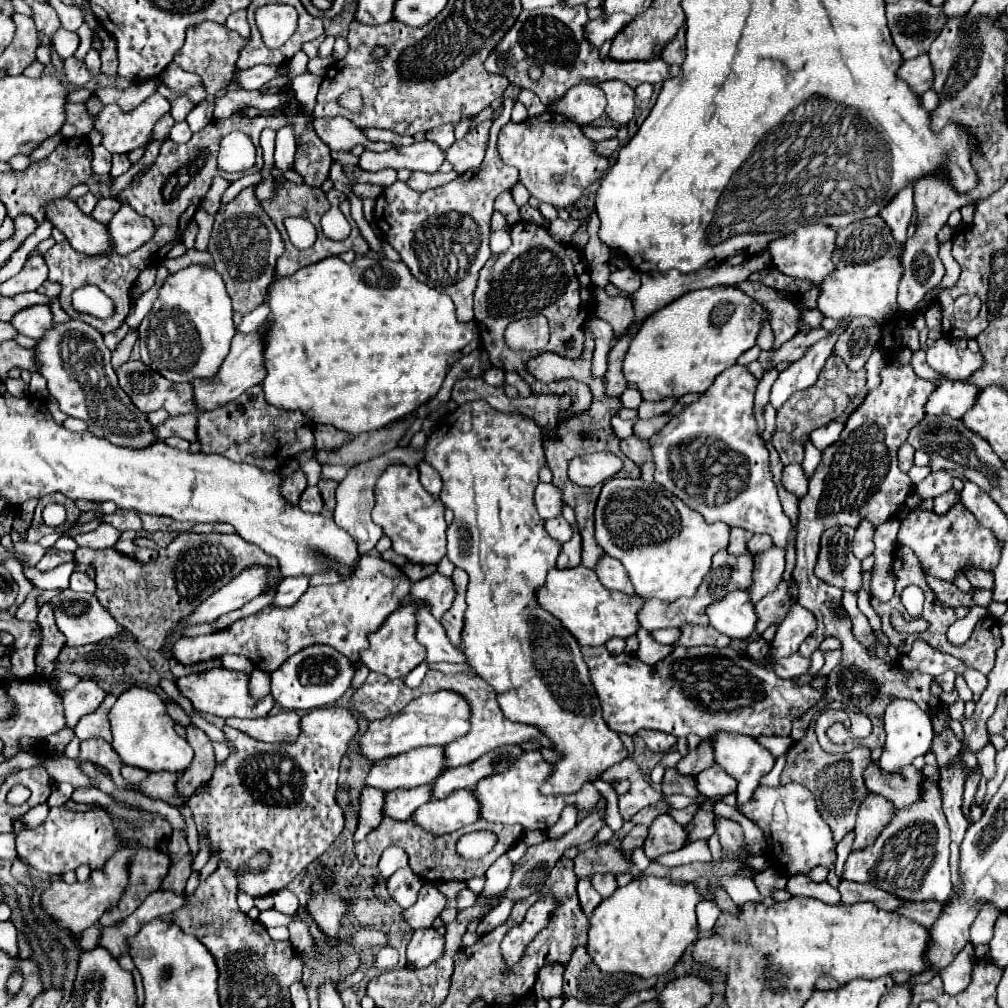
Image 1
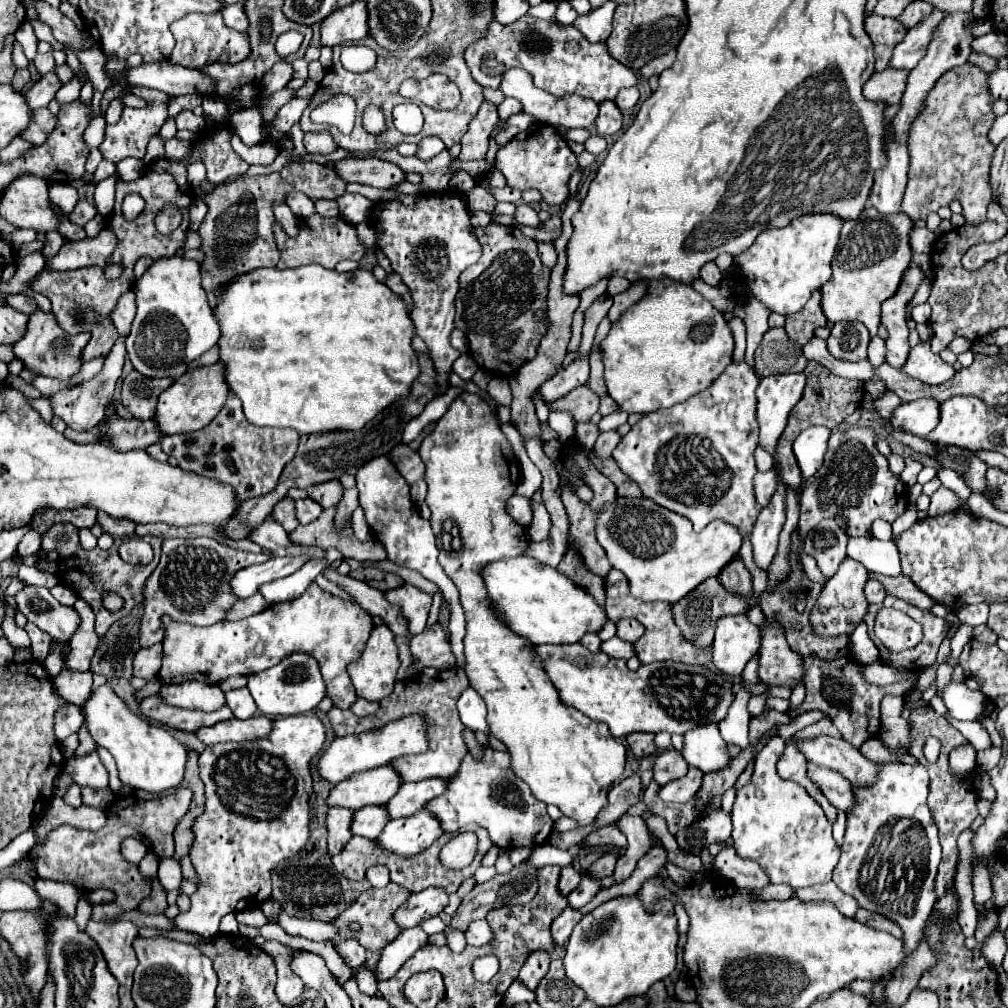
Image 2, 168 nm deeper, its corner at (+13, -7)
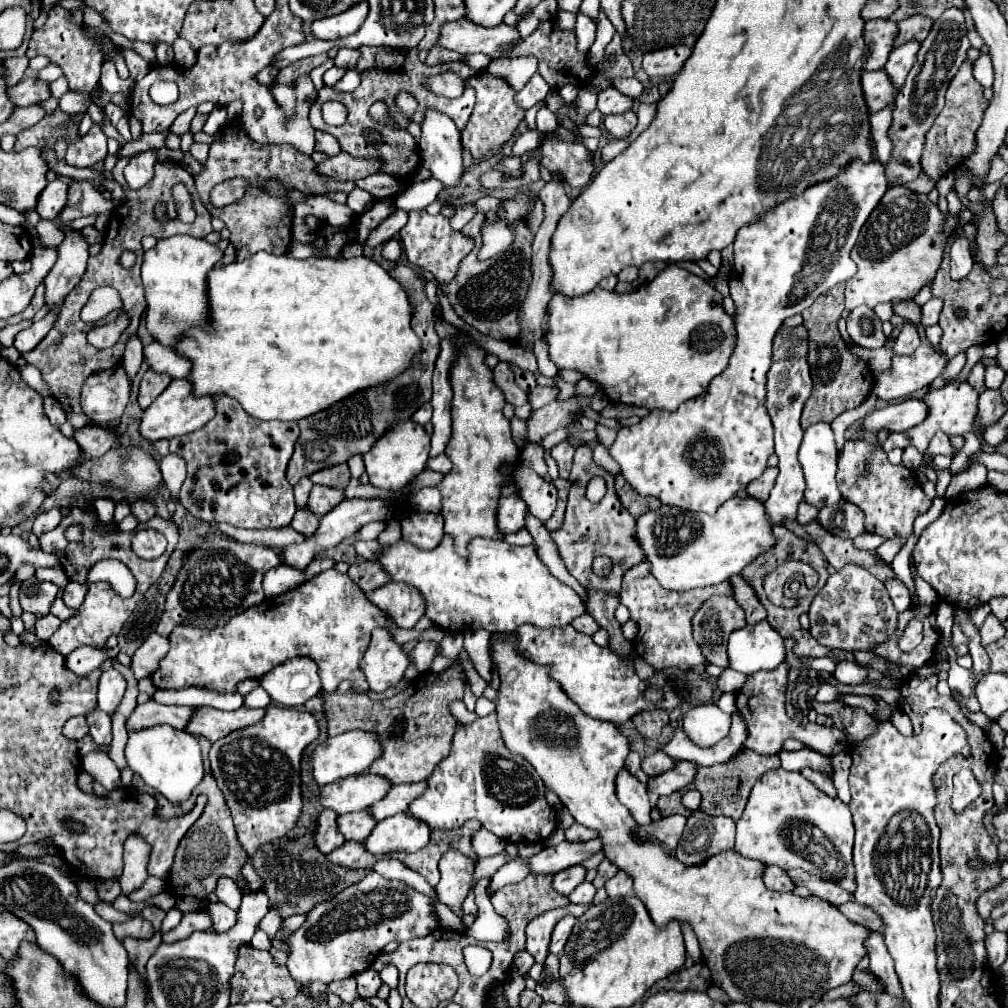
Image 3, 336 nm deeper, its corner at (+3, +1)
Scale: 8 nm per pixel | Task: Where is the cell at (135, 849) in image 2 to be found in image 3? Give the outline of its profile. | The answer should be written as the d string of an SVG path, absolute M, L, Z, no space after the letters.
M132 836L126 840L126 844L124 844L124 874L120 876L120 886L122 886L124 896L138 890L146 882L148 854L150 854L150 848L138 836Z

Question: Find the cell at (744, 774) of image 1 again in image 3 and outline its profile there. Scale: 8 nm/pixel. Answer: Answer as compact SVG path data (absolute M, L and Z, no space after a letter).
M716 704L694 706L684 714L682 722L688 738L702 748L714 746L730 730L730 714L724 714Z

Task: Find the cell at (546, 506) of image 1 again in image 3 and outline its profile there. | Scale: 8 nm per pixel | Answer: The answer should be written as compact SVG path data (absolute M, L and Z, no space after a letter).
M506 496L500 498L496 508L496 526L500 532L516 532L524 528L524 514L526 502L520 496Z

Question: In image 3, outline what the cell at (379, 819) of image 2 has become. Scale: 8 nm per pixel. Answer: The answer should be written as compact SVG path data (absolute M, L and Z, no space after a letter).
M360 810L360 812L338 816L336 824L338 824L338 830L344 836L344 840L364 842L368 838L368 834L372 832L372 828L376 826L376 820L372 820L368 816L370 816L368 810Z

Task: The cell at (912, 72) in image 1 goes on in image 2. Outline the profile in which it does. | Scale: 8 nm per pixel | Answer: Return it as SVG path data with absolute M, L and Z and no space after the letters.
M890 70L876 72L864 84L866 100L884 100L886 104L898 104L902 100L902 90L906 90L906 70Z

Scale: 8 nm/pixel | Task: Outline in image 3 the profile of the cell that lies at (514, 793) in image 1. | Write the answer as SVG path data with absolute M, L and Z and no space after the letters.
M496 712L488 714L486 718L476 718L472 724L458 726L452 738L450 754L436 766L436 770L432 770L426 782L428 786L424 794L414 798L406 812L426 822L430 828L452 830L452 828L460 828L466 820L476 818L492 834L504 838L510 844L520 844L520 842L544 842L558 824L556 812L550 808L550 804L544 798L544 782L540 780L532 764L520 758L518 754L512 754L504 746L504 740L498 728L498 720L496 720Z

